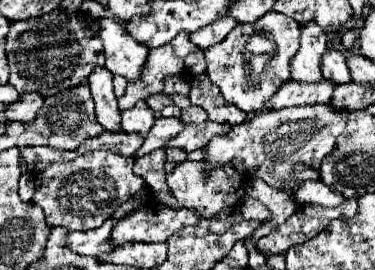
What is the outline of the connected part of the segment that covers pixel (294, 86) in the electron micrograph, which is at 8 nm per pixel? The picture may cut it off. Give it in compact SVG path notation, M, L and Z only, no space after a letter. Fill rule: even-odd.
M286 81L278 93L266 101L268 109L282 109L294 105L314 105L314 103L330 103L334 93L334 81L316 81L316 83L302 83L302 81Z

